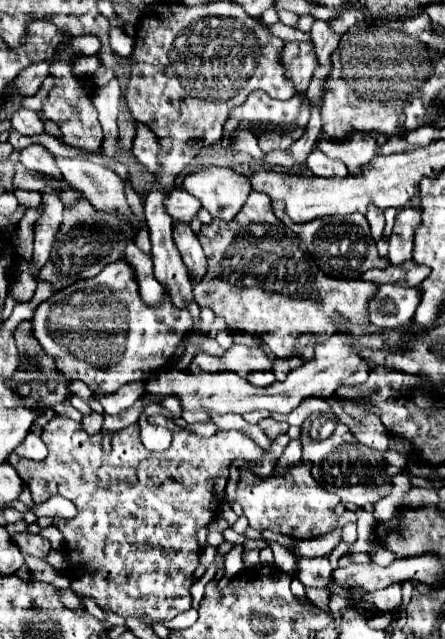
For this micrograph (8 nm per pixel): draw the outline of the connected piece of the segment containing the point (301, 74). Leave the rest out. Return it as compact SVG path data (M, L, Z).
M285 43L283 61L287 61L287 77L295 81L295 89L305 93L317 67L313 43Z

